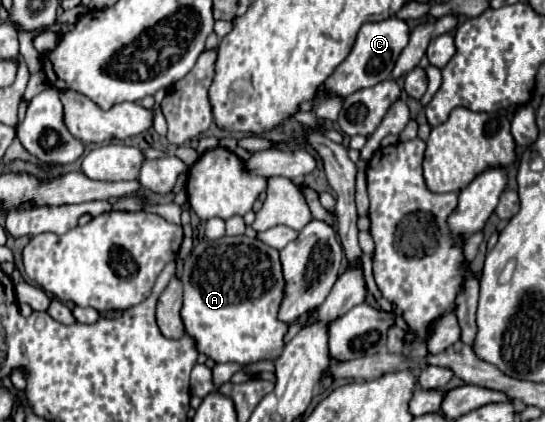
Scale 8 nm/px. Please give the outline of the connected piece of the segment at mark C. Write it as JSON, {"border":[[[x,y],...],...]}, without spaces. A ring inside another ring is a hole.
{"border":[[[389,17],[379,23],[365,23],[357,35],[357,41],[347,55],[347,59],[335,69],[335,73],[317,89],[317,99],[325,101],[329,97],[341,97],[345,99],[347,95],[353,95],[359,89],[373,87],[381,81],[393,79],[393,67],[401,55],[401,49],[409,41],[409,27],[405,21],[397,17]]]}

